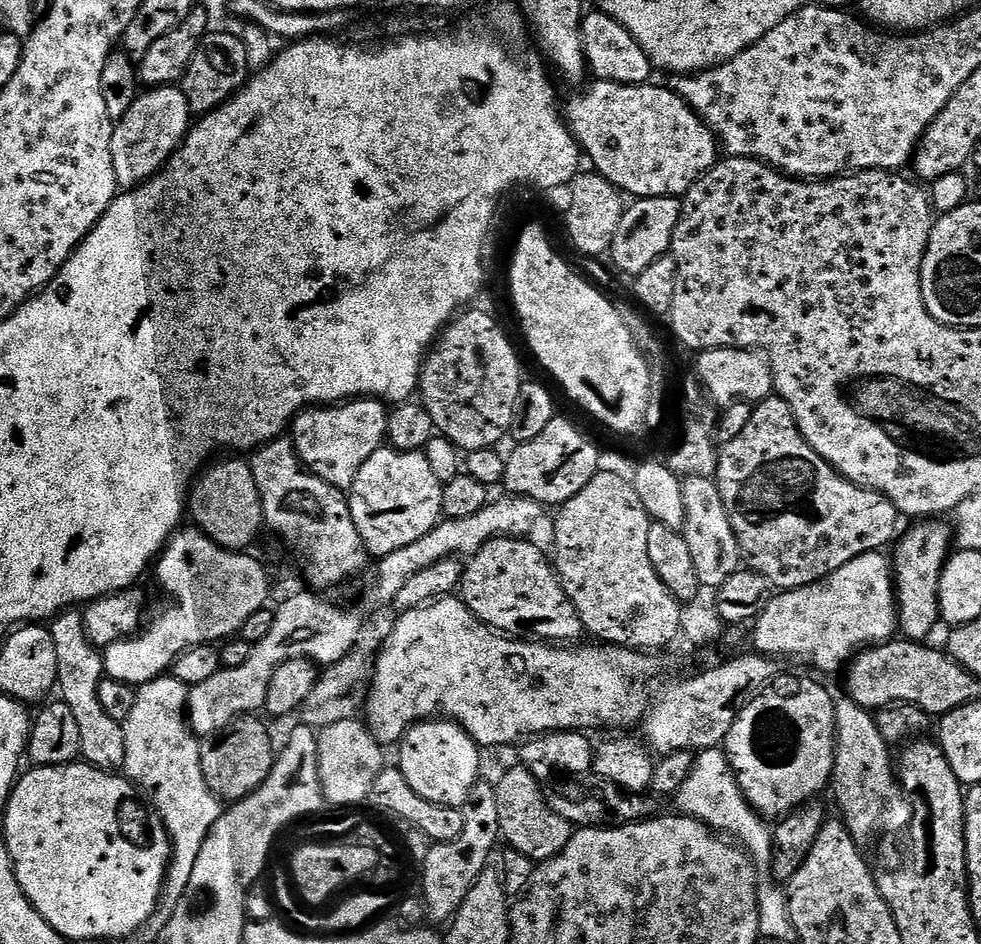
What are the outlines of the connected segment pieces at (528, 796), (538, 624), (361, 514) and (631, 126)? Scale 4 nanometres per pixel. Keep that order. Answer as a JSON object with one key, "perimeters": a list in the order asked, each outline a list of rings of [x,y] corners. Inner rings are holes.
{"perimeters":[[[[515,766],[494,787],[498,798],[498,822],[503,843],[509,849],[520,852],[526,859],[543,862],[554,858],[570,842],[574,826],[562,818],[548,804],[546,792],[540,789],[541,781],[530,770]]],[[[499,536],[497,540],[486,542],[482,550],[478,550],[467,561],[464,575],[460,578],[459,595],[468,609],[483,624],[513,638],[527,638],[533,642],[576,642],[579,636],[585,635],[582,618],[578,618],[578,610],[570,602],[566,590],[560,584],[556,569],[544,557],[544,552],[528,538],[515,536]]],[[[382,446],[370,458],[366,458],[366,466],[358,470],[358,478],[354,478],[352,487],[347,489],[347,501],[350,514],[353,515],[358,534],[369,557],[383,558],[394,554],[394,550],[402,550],[402,546],[410,546],[410,542],[418,542],[442,519],[442,494],[444,484],[436,477],[424,452],[400,452],[396,448]]],[[[596,80],[590,84],[583,89],[585,92],[581,96],[569,102],[566,123],[581,153],[587,159],[588,156],[592,159],[591,167],[625,197],[642,200],[659,196],[683,197],[686,189],[717,163],[716,135],[671,87],[659,88],[656,82],[619,84],[605,80]]]]}

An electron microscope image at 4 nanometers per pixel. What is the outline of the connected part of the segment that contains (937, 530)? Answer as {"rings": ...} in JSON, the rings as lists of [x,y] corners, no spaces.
{"rings":[[[928,518],[913,523],[916,525],[905,536],[903,533],[894,544],[896,557],[893,555],[890,561],[894,569],[898,628],[909,640],[927,641],[927,636],[935,630],[940,620],[940,579],[944,564],[954,548],[953,529],[949,525],[947,528],[944,522],[940,518]]]}

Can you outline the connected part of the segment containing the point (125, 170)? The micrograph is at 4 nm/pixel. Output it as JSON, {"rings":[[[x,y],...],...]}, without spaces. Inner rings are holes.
{"rings":[[[179,87],[141,91],[134,106],[126,110],[121,120],[115,121],[112,129],[110,158],[114,158],[114,178],[117,185],[124,190],[136,188],[155,176],[187,136],[193,116]]]}

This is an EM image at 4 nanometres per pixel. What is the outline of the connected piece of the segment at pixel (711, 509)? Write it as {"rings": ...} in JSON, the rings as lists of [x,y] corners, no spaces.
{"rings":[[[683,477],[682,503],[686,506],[682,535],[686,546],[690,548],[694,570],[705,589],[718,589],[722,582],[726,582],[726,578],[730,578],[730,574],[741,571],[742,557],[715,479]]]}

